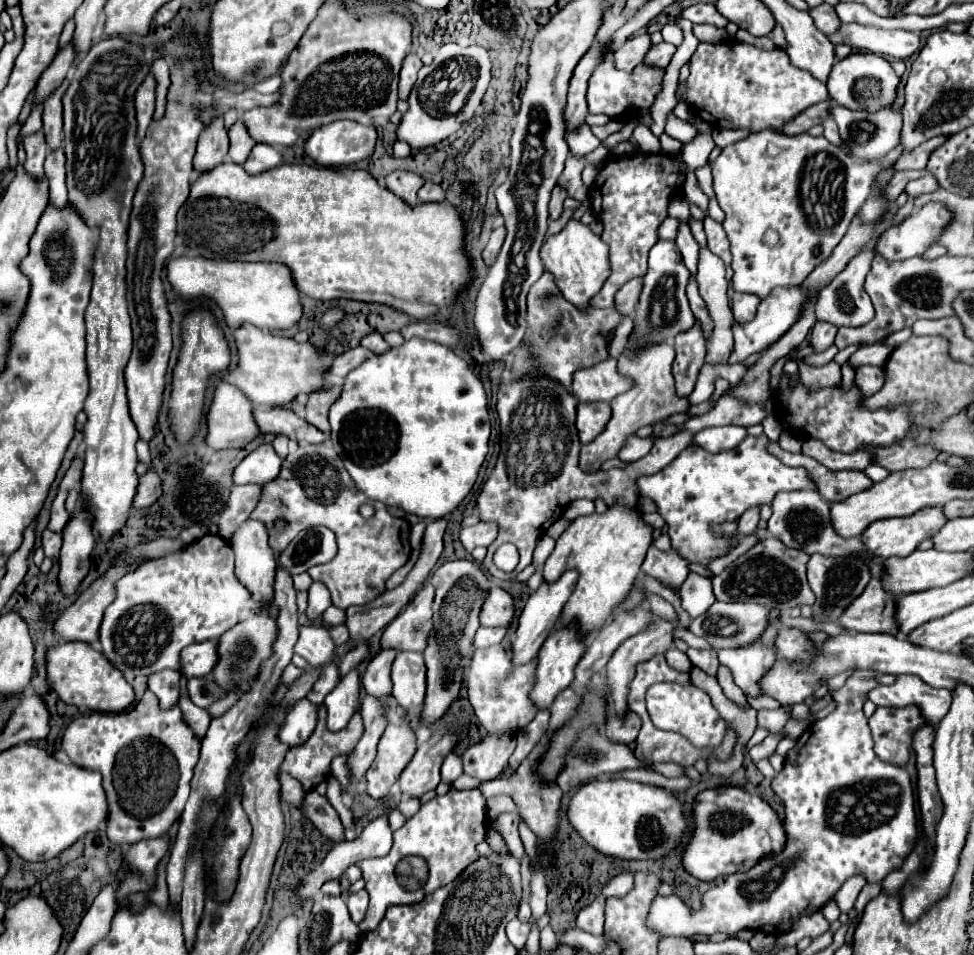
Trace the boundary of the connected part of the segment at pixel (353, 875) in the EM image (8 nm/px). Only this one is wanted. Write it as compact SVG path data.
M356 865L348 867L348 869L344 871L344 875L340 877L340 889L342 889L342 897L344 897L344 899L348 899L348 887L350 887L356 879L360 879L360 869L358 869Z

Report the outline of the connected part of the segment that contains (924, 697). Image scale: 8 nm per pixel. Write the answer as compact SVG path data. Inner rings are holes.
M900 675L894 685L880 685L872 689L872 703L878 707L908 707L916 705L924 717L924 721L932 727L940 723L940 719L948 711L950 691L934 689L928 683L920 681L920 677Z

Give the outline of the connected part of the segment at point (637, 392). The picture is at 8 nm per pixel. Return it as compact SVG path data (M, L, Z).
M668 343L650 345L648 349L642 349L640 353L636 353L632 359L628 359L626 353L622 357L618 357L618 373L624 377L630 377L634 381L634 385L630 387L630 391L626 391L610 401L612 417L606 423L604 431L596 437L596 441L582 445L582 451L580 451L580 469L582 471L586 471L586 473L600 471L602 463L618 457L618 451L622 449L626 439L632 437L640 427L656 425L658 421L664 421L670 415L684 413L688 409L688 399L676 397L672 373L666 371L666 369L670 369L672 361L674 361L674 349Z

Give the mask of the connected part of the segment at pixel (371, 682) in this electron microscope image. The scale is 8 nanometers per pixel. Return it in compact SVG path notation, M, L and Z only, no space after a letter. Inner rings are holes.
M380 649L374 659L368 663L366 673L362 675L362 687L366 689L368 695L374 697L386 697L392 691L392 681L390 681L390 667L396 657L396 649Z

